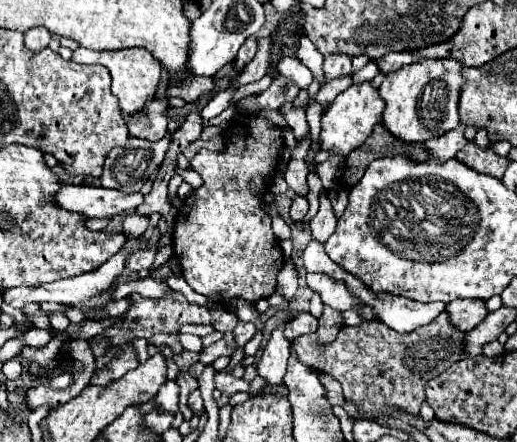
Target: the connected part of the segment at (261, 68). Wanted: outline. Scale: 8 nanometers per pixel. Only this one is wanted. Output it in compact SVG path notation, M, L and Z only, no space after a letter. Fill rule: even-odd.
M264 37L260 39L260 47L258 47L258 53L254 55L254 59L244 67L242 75L238 77L238 81L234 85L246 85L246 83L252 83L252 81L258 81L266 75L266 69L270 65L270 39Z

